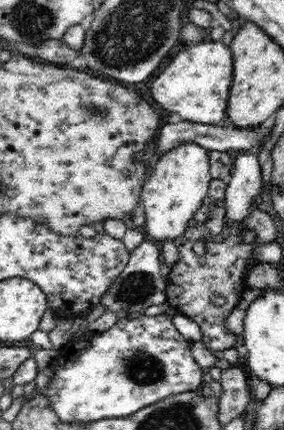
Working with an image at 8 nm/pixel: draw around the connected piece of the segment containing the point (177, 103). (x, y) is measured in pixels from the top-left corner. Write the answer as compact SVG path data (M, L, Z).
M201 42L181 51L152 83L152 97L164 110L177 113L180 119L204 125L224 123L230 85L234 79L234 57L231 47L220 42Z

